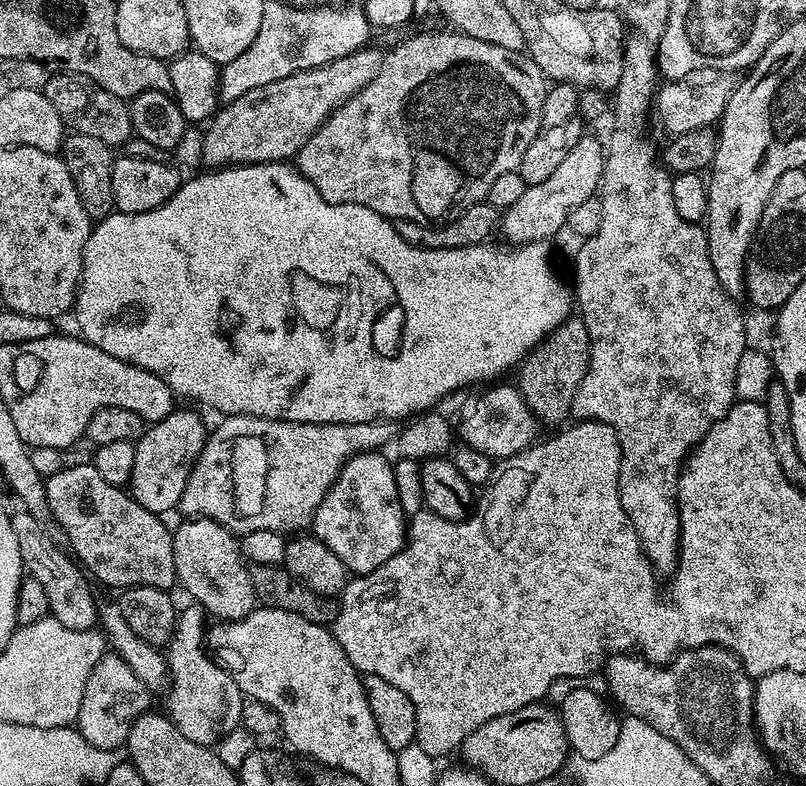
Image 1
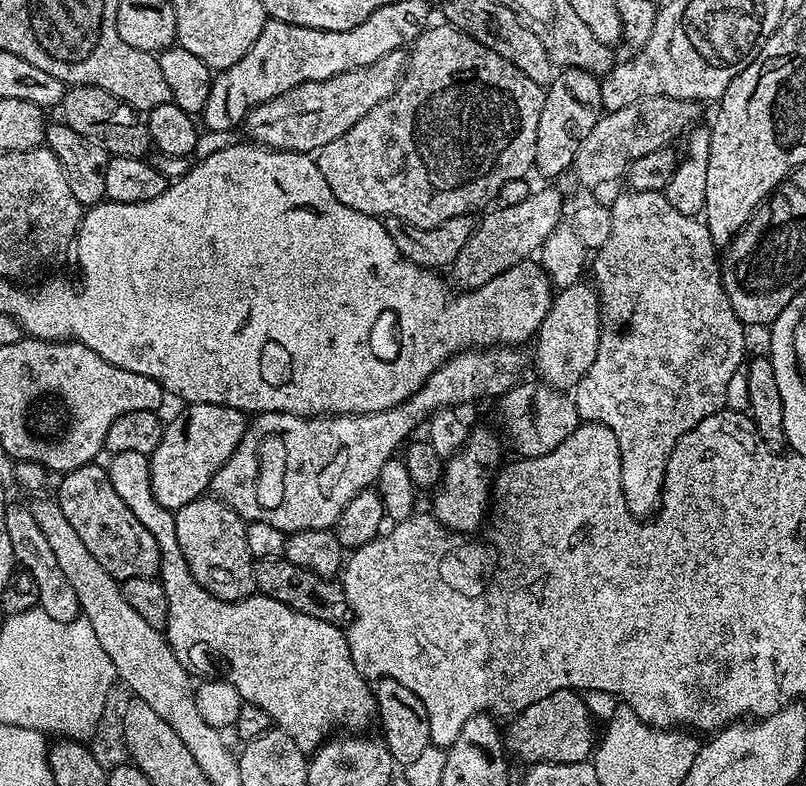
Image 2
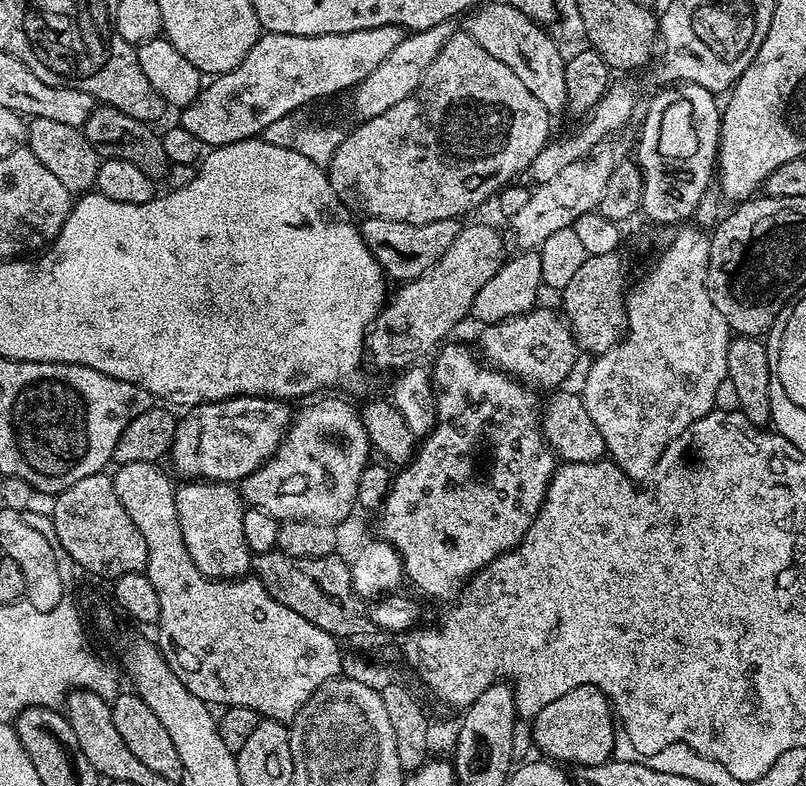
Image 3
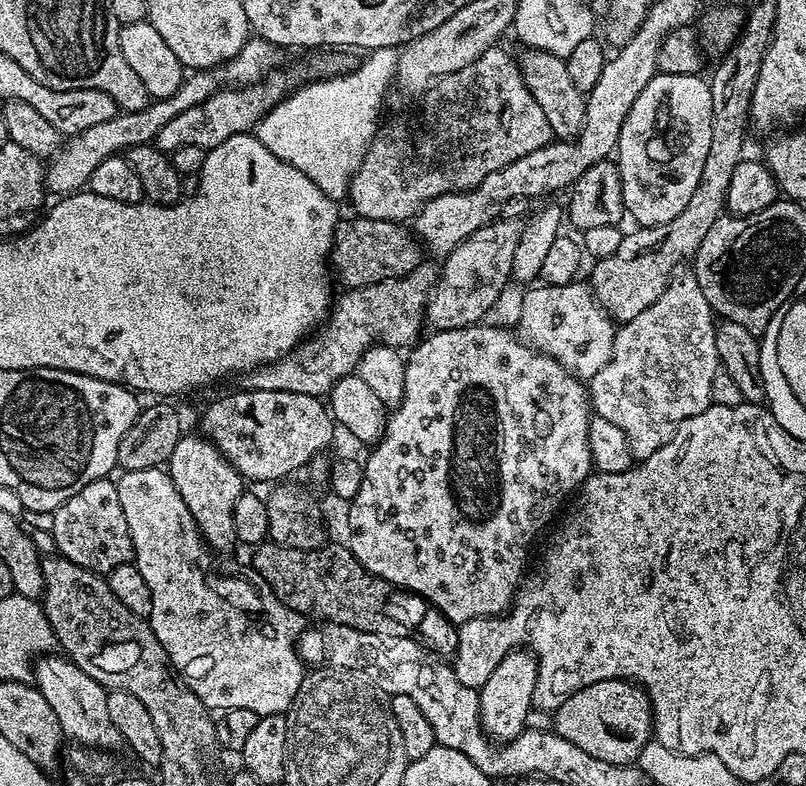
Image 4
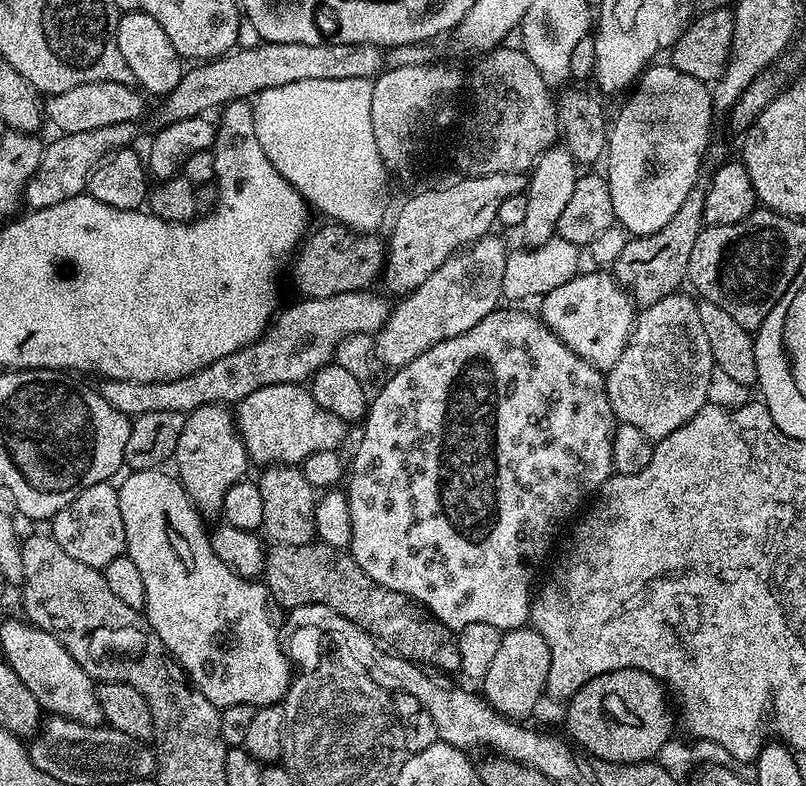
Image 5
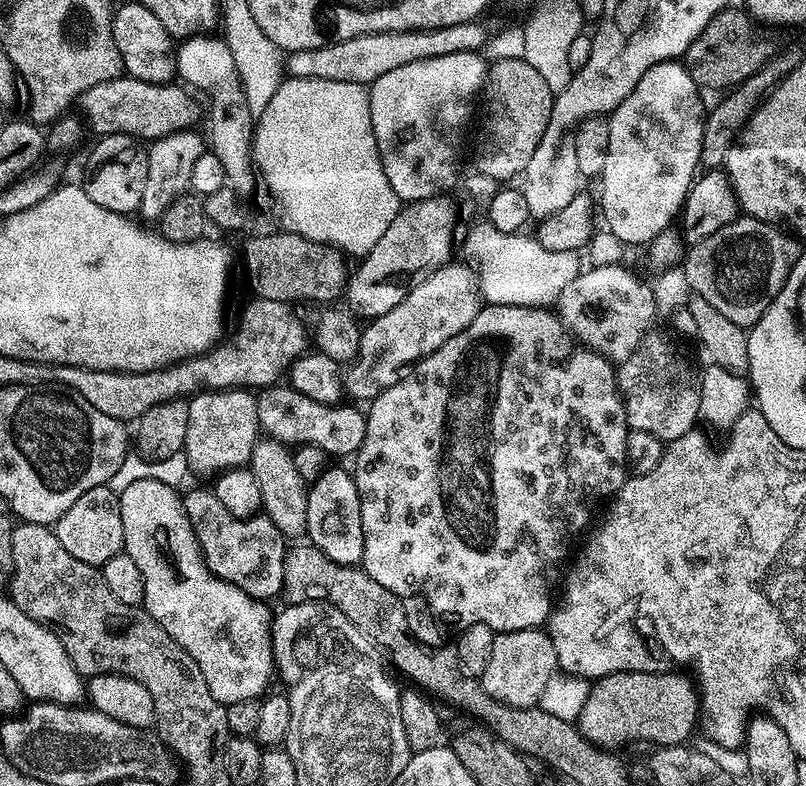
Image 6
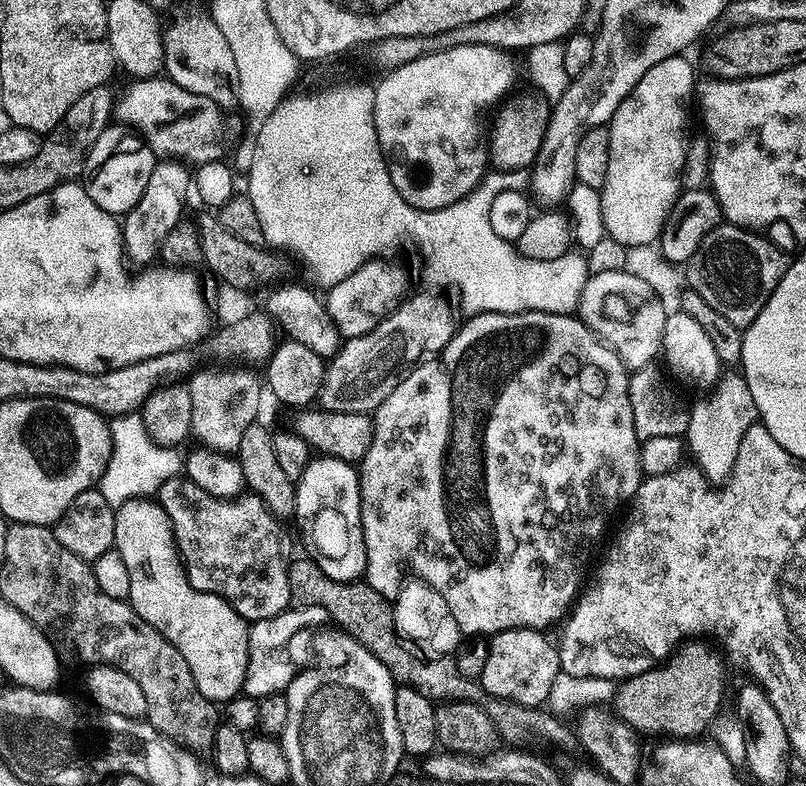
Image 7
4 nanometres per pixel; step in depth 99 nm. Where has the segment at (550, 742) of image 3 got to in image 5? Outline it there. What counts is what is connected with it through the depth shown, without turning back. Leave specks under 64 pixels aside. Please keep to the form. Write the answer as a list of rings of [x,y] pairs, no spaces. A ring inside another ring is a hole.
[[[633,668],[610,670],[590,678],[590,682],[579,685],[573,692],[576,693],[572,701],[569,699],[566,704],[563,727],[568,727],[571,743],[581,744],[590,755],[597,756],[597,761],[642,764],[651,761],[654,753],[669,743],[668,735],[672,732],[672,720],[668,717],[670,700],[663,683],[650,673]]]

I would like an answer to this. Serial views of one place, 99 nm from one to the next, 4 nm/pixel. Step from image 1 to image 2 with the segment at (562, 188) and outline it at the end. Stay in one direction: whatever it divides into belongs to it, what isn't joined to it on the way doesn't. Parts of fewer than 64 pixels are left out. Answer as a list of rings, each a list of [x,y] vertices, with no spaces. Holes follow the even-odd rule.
[[[552,188],[529,191],[526,202],[518,202],[518,206],[493,208],[492,213],[479,219],[475,231],[450,265],[450,273],[460,290],[480,288],[498,274],[527,261],[561,223],[560,196]]]

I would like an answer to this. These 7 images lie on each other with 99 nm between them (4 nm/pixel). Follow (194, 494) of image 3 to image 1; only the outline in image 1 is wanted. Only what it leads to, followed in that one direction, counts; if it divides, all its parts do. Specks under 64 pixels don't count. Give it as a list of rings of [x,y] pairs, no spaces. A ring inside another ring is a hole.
[[[188,518],[183,522],[185,524],[175,525],[172,533],[174,566],[179,587],[184,587],[192,595],[191,599],[217,621],[246,618],[256,609],[258,601],[250,582],[248,564],[240,553],[237,533],[213,520]]]

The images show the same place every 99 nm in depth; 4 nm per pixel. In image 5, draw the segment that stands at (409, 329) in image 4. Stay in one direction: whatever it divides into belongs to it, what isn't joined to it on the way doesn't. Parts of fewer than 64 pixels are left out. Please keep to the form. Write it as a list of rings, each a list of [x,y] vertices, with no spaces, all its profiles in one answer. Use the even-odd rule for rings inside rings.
[[[361,290],[359,292],[347,292],[346,294],[334,294],[330,298],[310,300],[307,298],[297,299],[297,304],[292,304],[288,309],[277,311],[267,332],[253,344],[247,344],[244,348],[234,350],[234,354],[226,354],[210,366],[198,370],[194,374],[186,374],[177,380],[168,382],[122,382],[121,380],[104,380],[99,385],[100,395],[110,402],[125,416],[135,418],[142,414],[150,414],[154,410],[170,410],[171,412],[183,412],[185,414],[198,410],[207,404],[222,404],[235,406],[239,400],[246,398],[246,394],[254,394],[262,386],[278,386],[279,384],[299,384],[311,381],[319,368],[333,363],[336,347],[341,340],[350,334],[362,334],[363,332],[375,334],[380,327],[387,322],[388,316],[393,312],[393,305],[388,305],[387,295],[379,296],[374,290]]]

